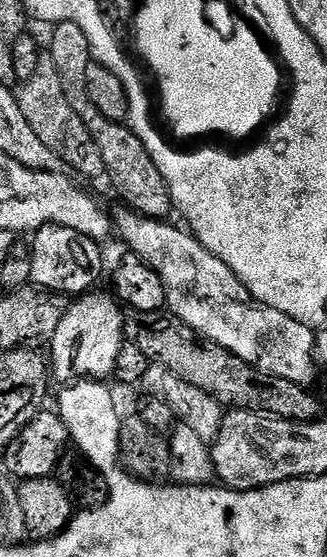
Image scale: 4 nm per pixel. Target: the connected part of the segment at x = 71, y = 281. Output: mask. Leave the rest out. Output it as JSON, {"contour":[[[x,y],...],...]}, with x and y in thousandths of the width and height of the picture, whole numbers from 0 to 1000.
{"contour":[[[147,400],[122,408],[95,424],[92,449],[98,452],[98,499],[95,506],[113,517],[138,522],[165,522],[174,530],[202,530],[211,533],[242,533],[260,526],[278,524],[281,515],[306,501],[306,492],[318,487],[318,458],[306,452],[309,438],[291,429],[263,425],[211,408],[165,404]]]}

